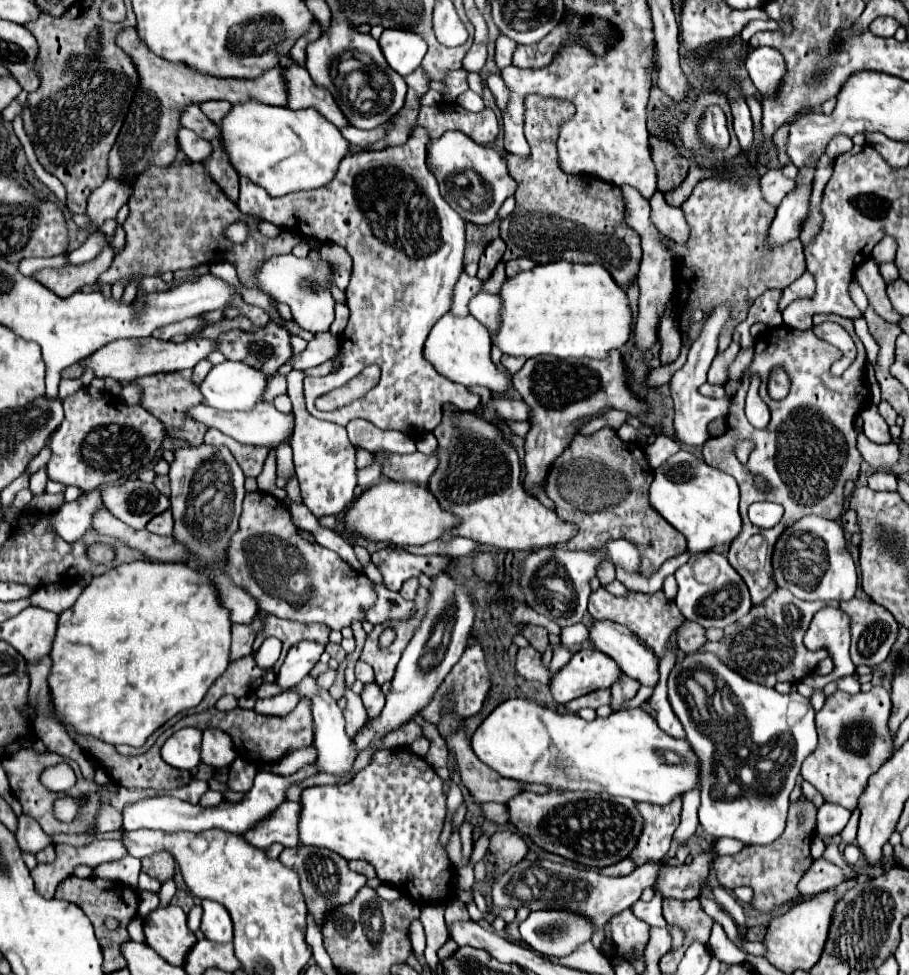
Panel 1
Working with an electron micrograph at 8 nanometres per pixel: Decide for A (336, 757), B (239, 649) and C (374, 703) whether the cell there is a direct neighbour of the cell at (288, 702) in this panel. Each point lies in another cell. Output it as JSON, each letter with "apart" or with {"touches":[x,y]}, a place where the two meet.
{"A":{"touches":[298,693]},"B":"apart","C":"apart"}

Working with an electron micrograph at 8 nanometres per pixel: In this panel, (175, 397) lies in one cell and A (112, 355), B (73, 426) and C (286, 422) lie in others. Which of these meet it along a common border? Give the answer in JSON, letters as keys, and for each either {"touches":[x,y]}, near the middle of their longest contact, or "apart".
{"A":{"touches":[161,372]},"B":{"touches":[155,416]},"C":{"touches":[195,419]}}

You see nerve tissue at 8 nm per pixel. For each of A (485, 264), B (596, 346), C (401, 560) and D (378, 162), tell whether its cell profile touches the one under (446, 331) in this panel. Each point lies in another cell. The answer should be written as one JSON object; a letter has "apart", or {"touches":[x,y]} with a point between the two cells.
{"A":"apart","B":{"touches":[490,339]},"C":"apart","D":{"touches":[432,364]}}

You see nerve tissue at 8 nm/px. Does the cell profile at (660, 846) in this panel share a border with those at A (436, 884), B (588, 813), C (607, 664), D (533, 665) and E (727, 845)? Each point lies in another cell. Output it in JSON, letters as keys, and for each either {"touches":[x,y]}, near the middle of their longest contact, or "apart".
{"A":"apart","B":{"touches":[641,828]},"C":"apart","D":"apart","E":"apart"}

